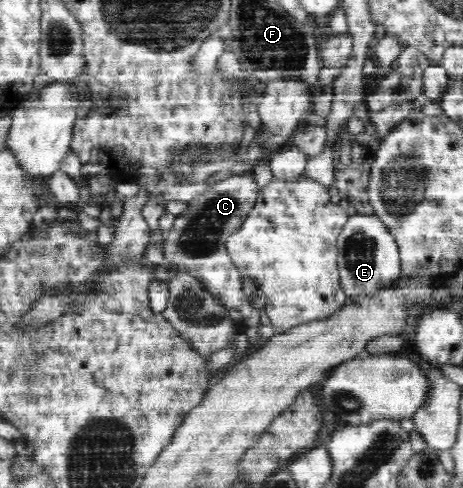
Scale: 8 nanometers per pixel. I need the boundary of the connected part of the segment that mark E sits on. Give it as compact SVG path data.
M356 214L349 216L338 235L338 270L343 292L349 298L373 295L385 291L402 275L399 246L387 226L376 214Z

